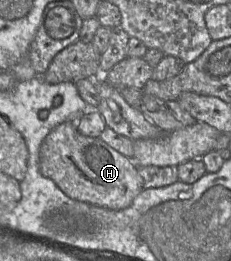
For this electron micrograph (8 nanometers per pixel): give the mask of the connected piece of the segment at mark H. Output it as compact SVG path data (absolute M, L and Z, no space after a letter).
M67 120L54 127L42 141L39 150L39 170L44 177L54 181L71 199L110 210L122 210L129 207L144 189L138 168L132 159L113 149L101 138L81 134L72 120Z

